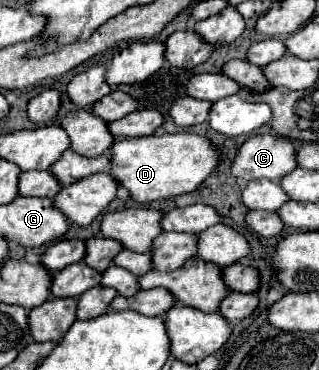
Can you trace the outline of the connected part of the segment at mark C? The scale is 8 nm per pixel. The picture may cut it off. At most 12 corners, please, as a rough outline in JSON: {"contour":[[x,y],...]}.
{"contour":[[255,135],[239,147],[231,173],[281,181],[295,167],[295,145]]}

